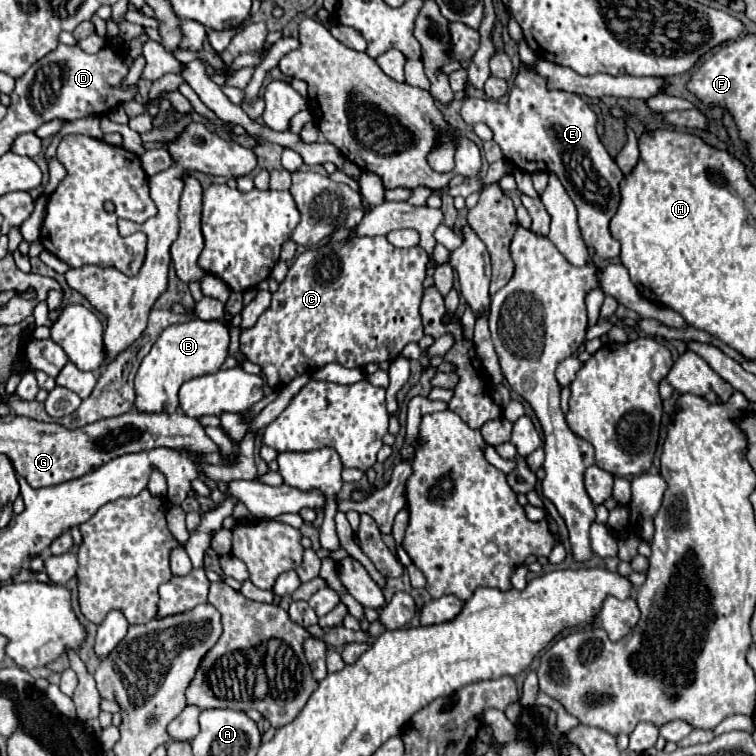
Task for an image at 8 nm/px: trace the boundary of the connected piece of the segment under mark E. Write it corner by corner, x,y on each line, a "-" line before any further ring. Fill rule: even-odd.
522,65
508,103
466,97
460,115
468,125
486,123
492,129
504,159
514,167
526,173
556,171
578,209
578,225
586,247
596,251
602,259
616,259
620,255
620,243
610,235
608,223
620,205
620,181
624,179
624,173
600,143
596,133
596,113
580,95
548,91
544,79

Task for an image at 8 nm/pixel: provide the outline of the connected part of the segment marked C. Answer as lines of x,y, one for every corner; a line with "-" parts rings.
354,237
308,249
296,257
284,283
272,295
270,307
260,315
256,325
242,331
240,351
246,359
262,367
264,379
272,389
282,389
294,377
308,373
312,363
314,369
326,363
340,363
352,369
364,367
366,363
392,361
402,353
406,343
424,337
420,301
426,265
428,253
422,247
398,249
386,237

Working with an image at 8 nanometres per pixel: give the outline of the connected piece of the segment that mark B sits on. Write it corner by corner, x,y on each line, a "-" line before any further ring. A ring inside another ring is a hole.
192,319
190,323
170,325
168,329
162,331
152,351
142,359
138,367
134,379
136,389
134,407
140,413
176,413
180,385
194,377
216,373
222,367
224,359
228,357
228,345
230,333
228,327
220,321

